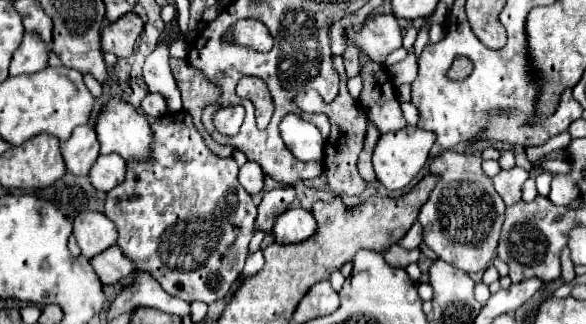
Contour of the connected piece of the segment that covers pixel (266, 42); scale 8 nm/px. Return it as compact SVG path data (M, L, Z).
M258 20L236 22L230 30L230 36L234 36L234 40L238 44L256 48L258 52L270 52L270 48L272 48L272 36L270 36L268 28Z

